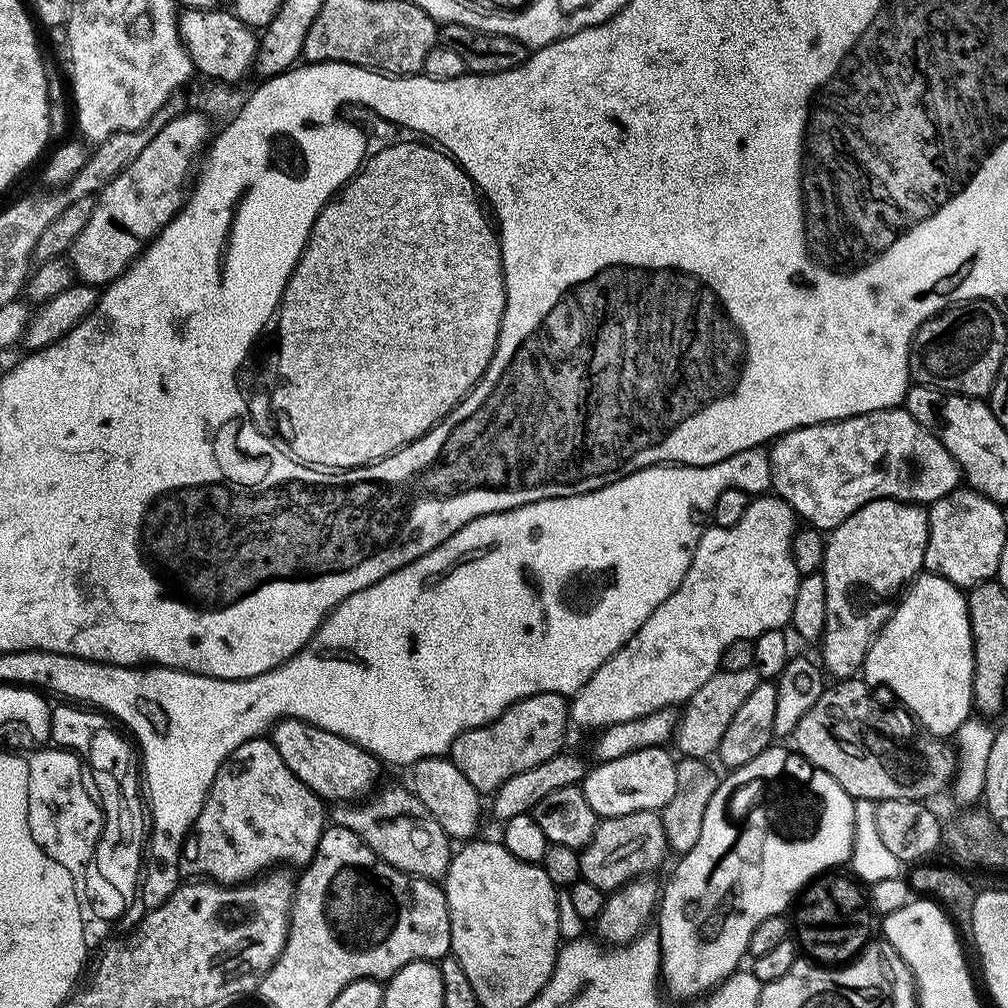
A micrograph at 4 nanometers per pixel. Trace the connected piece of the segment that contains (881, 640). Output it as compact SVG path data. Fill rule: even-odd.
M921 574L908 585L893 607L892 616L877 634L876 641L864 659L862 676L869 685L881 684L889 688L918 721L919 727L929 736L937 738L955 737L957 730L974 712L972 707L972 679L974 678L974 654L972 653L972 631L968 617L968 602L965 593L946 578Z

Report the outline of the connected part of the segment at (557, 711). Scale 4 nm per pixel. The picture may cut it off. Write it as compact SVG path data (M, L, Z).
M539 692L511 704L498 719L458 734L450 749L450 759L477 792L491 794L514 774L542 766L542 762L561 755L568 728L569 701L558 692Z

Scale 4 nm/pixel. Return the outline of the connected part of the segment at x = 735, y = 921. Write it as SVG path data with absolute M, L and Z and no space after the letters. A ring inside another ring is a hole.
M769 746L765 752L758 754L750 762L743 764L741 768L733 768L727 773L728 777L721 779L716 785L714 794L706 806L706 814L702 818L702 831L698 833L698 842L690 846L688 852L679 857L676 869L672 872L672 877L668 880L668 885L663 885L662 899L659 901L658 920L660 916L660 928L658 935L660 938L660 974L662 977L662 988L669 997L676 1000L691 1002L697 998L717 988L728 976L741 967L744 955L748 952L748 947L752 944L752 935L767 922L771 916L776 916L779 912L787 913L790 905L795 901L801 888L811 884L817 876L823 876L829 870L836 870L839 864L847 865L852 859L852 843L854 842L854 806L856 801L830 774L815 771L812 763L799 752L788 748L776 748ZM812 796L816 799L816 821L812 824Z

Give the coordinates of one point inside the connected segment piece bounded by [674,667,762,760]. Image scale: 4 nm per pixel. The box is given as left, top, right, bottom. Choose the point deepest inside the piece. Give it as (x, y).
(707, 713)

